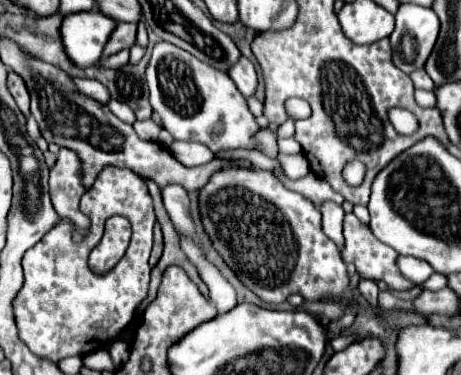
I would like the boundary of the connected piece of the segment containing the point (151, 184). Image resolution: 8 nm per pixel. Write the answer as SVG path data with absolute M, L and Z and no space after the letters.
M145 179L145 183L147 183L147 187L149 187L151 197L153 197L153 205L155 205L157 221L159 221L159 225L161 225L163 239L165 239L165 249L163 249L163 255L161 255L159 263L151 269L151 287L149 287L149 297L143 301L143 305L139 305L137 313L141 313L141 311L143 311L143 309L145 309L145 307L147 307L147 305L155 299L155 293L157 293L159 283L161 283L161 275L163 275L163 271L165 271L169 265L179 265L179 267L183 267L183 269L189 273L189 277L197 283L197 287L203 291L203 295L207 297L207 287L199 281L195 267L189 263L189 259L185 257L185 253L183 253L183 251L181 251L181 247L179 247L179 237L177 237L175 227L173 227L173 223L171 223L171 219L169 219L169 215L167 215L167 211L165 211L165 207L163 207L161 193L159 193L159 189L157 189L155 181Z

